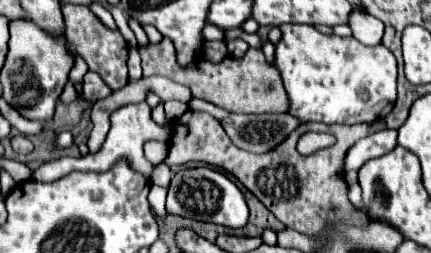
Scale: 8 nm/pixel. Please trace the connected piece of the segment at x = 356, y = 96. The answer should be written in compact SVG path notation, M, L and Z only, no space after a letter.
M283 25L281 41L275 45L275 65L281 71L283 87L289 97L289 115L295 119L309 123L373 123L391 113L391 107L397 99L397 61L395 55L383 47L367 47L359 43L355 37L339 37L339 35L321 35L311 25Z

